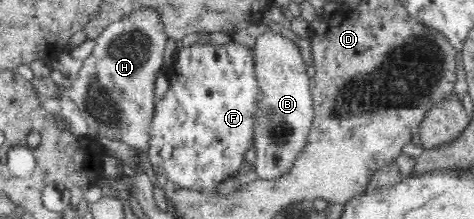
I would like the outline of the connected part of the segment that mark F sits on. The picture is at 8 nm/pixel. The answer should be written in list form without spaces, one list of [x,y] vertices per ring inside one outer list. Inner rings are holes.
[[[210,39],[206,43],[197,41],[192,46],[180,46],[177,48],[178,56],[176,56],[176,62],[174,62],[169,71],[167,71],[167,77],[169,80],[168,90],[162,98],[155,101],[154,112],[151,116],[151,123],[149,128],[149,139],[147,140],[147,147],[145,148],[145,158],[149,160],[156,173],[163,174],[167,177],[167,180],[178,185],[180,188],[188,189],[191,191],[206,191],[215,192],[218,188],[218,184],[222,180],[228,180],[228,178],[234,178],[238,176],[238,172],[242,172],[244,168],[244,162],[246,162],[246,152],[254,148],[254,124],[256,124],[256,110],[258,110],[258,104],[260,104],[260,98],[262,98],[262,91],[260,91],[260,83],[256,80],[256,61],[254,61],[254,48],[246,46],[244,42],[236,42],[231,39],[226,44],[218,44],[218,42],[212,42]]]

